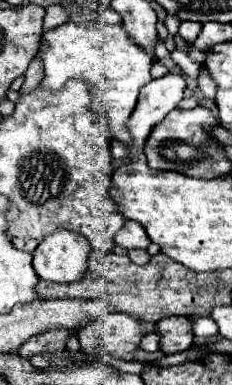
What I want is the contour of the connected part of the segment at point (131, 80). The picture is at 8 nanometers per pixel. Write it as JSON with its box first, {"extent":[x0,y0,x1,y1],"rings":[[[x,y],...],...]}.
{"extent":[42,23,152,145],"rings":[[[66,23],[62,27],[56,27],[44,35],[46,47],[44,47],[44,79],[42,85],[46,89],[60,89],[66,79],[86,79],[88,83],[100,85],[106,83],[104,89],[94,89],[92,95],[92,111],[106,113],[110,119],[110,129],[114,139],[130,145],[132,135],[126,127],[128,117],[132,115],[140,87],[152,81],[150,77],[150,67],[152,67],[152,57],[146,55],[142,47],[138,47],[124,27],[118,25],[104,25],[104,23]]]}

